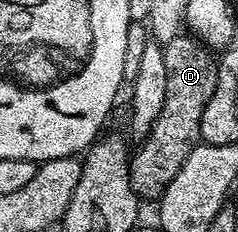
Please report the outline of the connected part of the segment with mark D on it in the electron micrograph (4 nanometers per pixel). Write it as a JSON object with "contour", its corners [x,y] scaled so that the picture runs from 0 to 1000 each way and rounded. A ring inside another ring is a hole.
{"contour":[[[798,147],[731,155],[681,211],[689,284],[706,319],[706,405],[689,422],[689,474],[639,543],[609,603],[559,642],[546,677],[546,780],[563,823],[601,866],[660,866],[689,836],[706,784],[739,767],[773,681],[849,603],[840,517],[857,509],[857,457],[908,388],[916,259],[903,228]]]}

